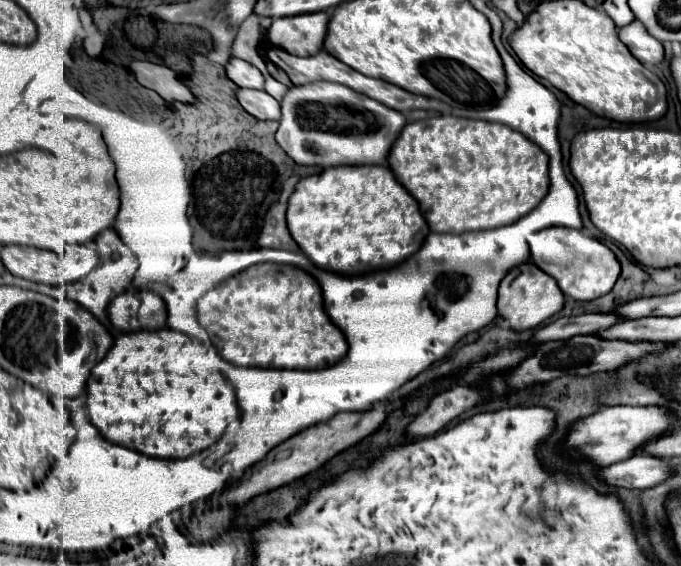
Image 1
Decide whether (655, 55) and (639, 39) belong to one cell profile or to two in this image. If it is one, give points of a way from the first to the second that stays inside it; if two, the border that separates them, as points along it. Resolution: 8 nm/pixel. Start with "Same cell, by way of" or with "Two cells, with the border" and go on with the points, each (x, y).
Same cell, by way of (654, 49)

